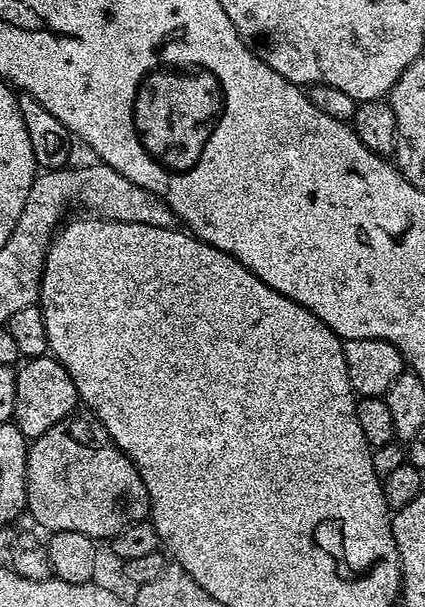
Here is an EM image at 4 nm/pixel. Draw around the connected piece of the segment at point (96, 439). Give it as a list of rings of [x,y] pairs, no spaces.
[[[93,415],[65,417],[56,427],[33,438],[26,450],[26,513],[42,529],[56,532],[80,532],[93,539],[112,539],[133,521],[147,520],[150,496],[138,468],[115,445],[101,421]]]

